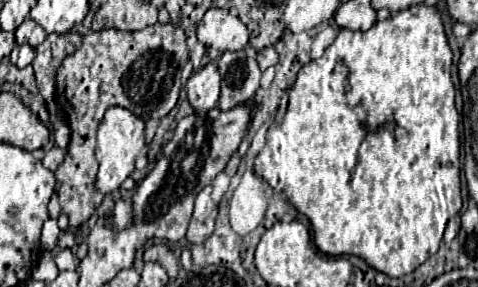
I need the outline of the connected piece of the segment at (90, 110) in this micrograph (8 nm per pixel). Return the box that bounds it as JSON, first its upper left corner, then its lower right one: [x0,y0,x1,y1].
[55,22,189,228]

